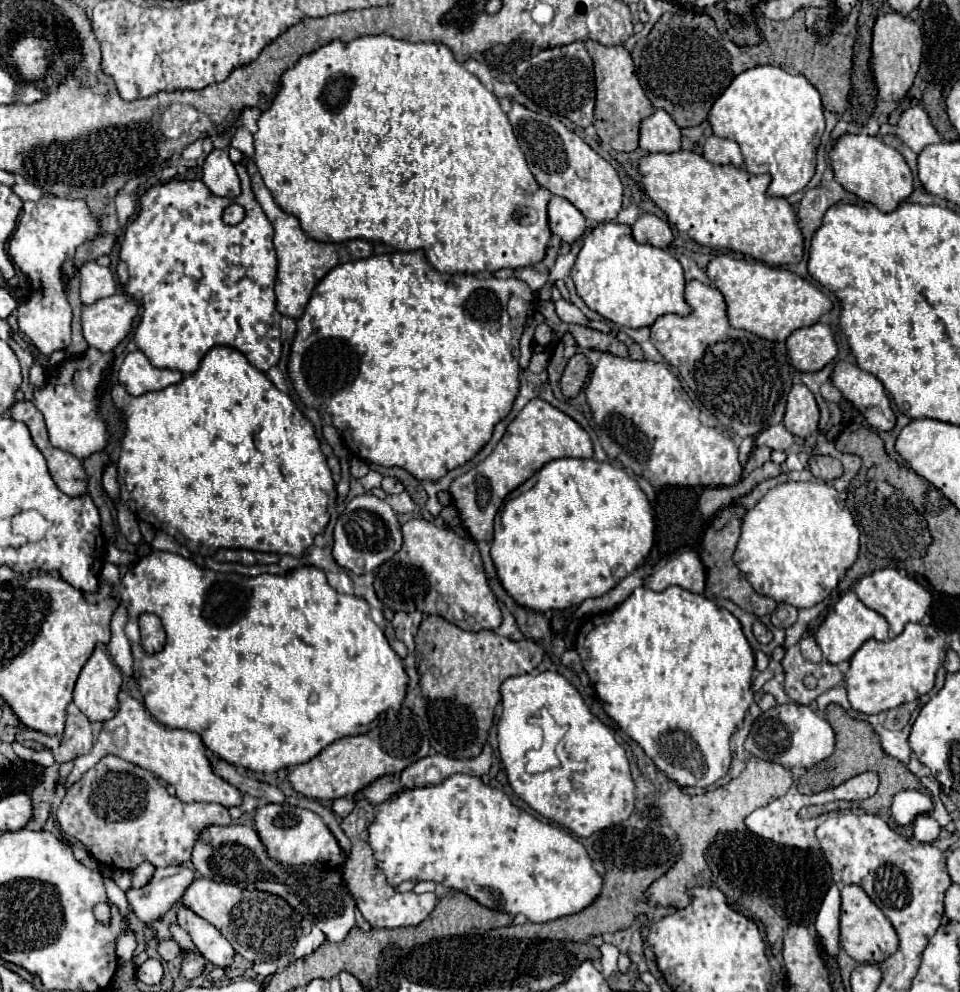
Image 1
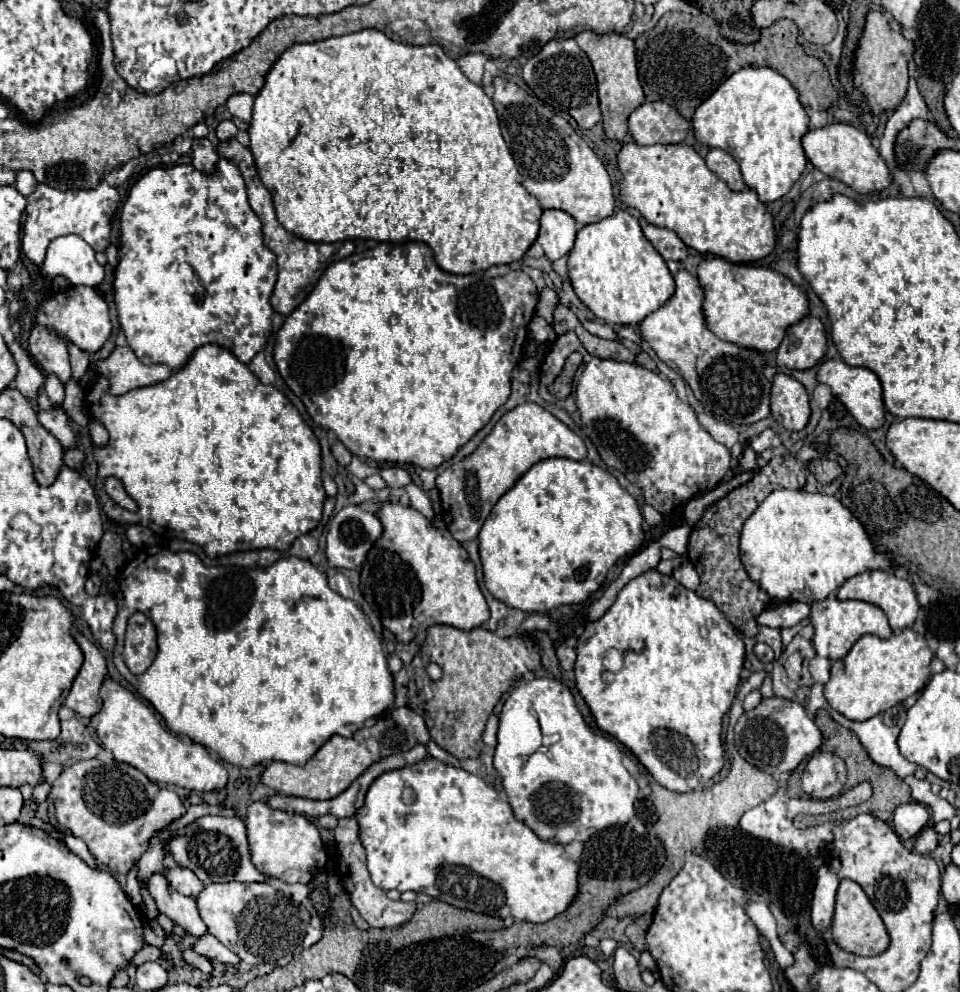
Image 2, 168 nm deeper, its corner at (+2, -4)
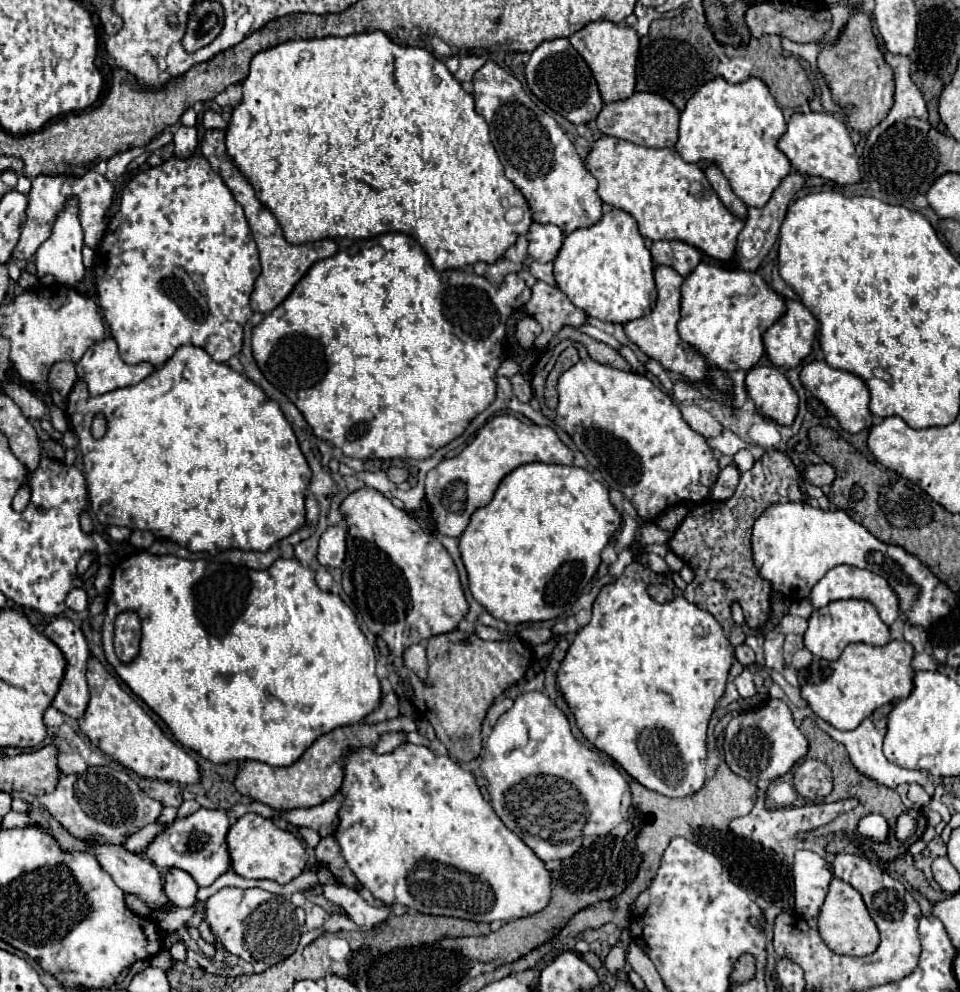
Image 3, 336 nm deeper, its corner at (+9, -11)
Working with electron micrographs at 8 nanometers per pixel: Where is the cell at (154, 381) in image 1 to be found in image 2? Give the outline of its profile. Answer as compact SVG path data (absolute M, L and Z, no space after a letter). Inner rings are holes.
M116 346L108 358L90 364L90 368L108 378L110 394L114 396L162 382L172 374L172 370L164 364L142 364L128 346Z

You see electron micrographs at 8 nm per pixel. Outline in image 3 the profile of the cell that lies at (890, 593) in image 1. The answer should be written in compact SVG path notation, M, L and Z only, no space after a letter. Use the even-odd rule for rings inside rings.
M839 565L839 567L833 567L811 591L811 603L813 607L825 607L827 603L831 601L839 601L839 599L865 599L865 601L871 601L875 605L875 609L879 611L879 617L881 621L891 627L895 621L901 619L901 611L899 611L899 599L895 595L895 591L889 587L889 583L867 571L867 569L857 569L857 567L849 567L849 565Z

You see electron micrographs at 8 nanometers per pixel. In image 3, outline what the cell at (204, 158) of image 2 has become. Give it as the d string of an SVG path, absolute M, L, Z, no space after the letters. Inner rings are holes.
M181 125L177 129L177 133L175 133L173 143L175 143L175 155L179 159L189 159L195 153L197 145L199 145L199 141L197 141L197 129Z

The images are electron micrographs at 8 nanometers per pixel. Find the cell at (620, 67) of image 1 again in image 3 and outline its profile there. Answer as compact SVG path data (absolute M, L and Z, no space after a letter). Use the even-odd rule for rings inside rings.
M595 21L583 27L581 31L573 33L569 41L589 65L605 103L629 99L635 93L635 65L639 51L639 37L635 29L627 25L615 25L609 21Z

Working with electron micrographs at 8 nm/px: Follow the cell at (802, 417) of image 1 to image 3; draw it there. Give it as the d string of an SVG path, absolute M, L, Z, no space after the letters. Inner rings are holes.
M757 365L747 373L745 385L761 417L775 421L777 425L793 425L799 409L799 397L779 369Z

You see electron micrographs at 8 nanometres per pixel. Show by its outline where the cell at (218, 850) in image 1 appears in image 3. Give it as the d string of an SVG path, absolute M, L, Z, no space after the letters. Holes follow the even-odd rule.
M199 809L185 819L175 819L145 851L157 867L183 869L187 871L199 887L209 887L223 873L231 869L231 855L227 847L227 831L231 821L223 809Z

